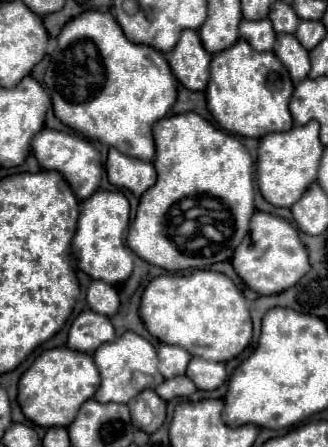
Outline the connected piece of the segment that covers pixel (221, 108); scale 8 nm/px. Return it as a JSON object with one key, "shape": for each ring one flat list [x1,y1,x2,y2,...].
{"shape":[[245,40,235,42,229,50,215,54,211,60,207,106,217,124,231,134,261,138,271,132,293,128,293,118,289,120,291,94,293,82,277,56,273,52,257,52]]}

